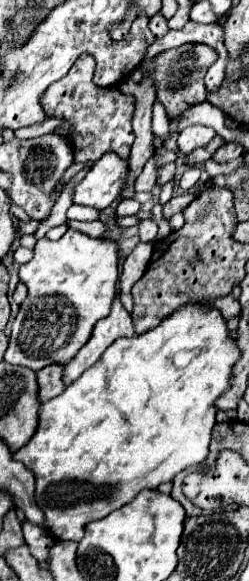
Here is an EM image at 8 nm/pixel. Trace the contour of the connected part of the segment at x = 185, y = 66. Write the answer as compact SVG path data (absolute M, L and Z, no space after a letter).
M194 43L194 45L184 45L176 49L168 49L156 57L156 89L158 89L158 99L166 107L168 117L180 115L188 105L200 103L206 99L206 85L204 85L204 75L210 63L216 61L216 53L212 53L210 47Z

